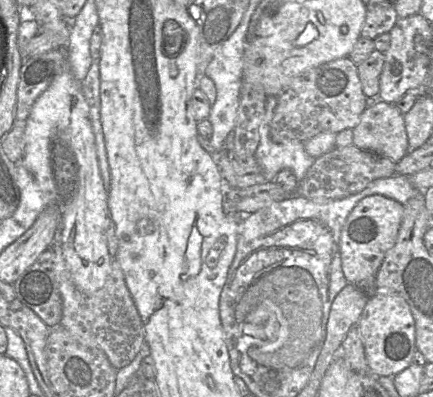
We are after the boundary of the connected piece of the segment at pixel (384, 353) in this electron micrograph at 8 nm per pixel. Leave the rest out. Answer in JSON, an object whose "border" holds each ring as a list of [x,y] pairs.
{"border":[[[384,291],[370,294],[356,327],[364,347],[367,372],[371,375],[393,377],[413,364],[417,351],[415,322],[408,304],[401,296]]]}

